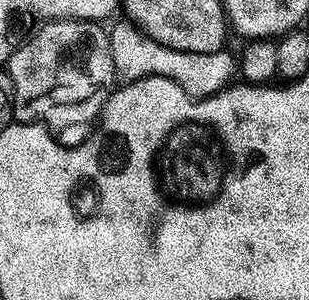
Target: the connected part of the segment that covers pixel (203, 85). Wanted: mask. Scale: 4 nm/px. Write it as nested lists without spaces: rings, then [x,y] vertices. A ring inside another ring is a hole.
[[[131,22],[109,25],[110,49],[114,75],[119,81],[129,82],[145,76],[159,76],[176,82],[189,96],[201,98],[221,92],[235,79],[238,61],[235,53],[223,50],[216,53],[186,53],[169,49],[154,41]],[[231,79],[231,80],[230,80]]]

